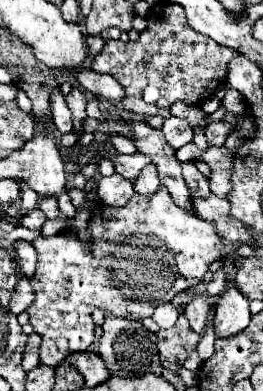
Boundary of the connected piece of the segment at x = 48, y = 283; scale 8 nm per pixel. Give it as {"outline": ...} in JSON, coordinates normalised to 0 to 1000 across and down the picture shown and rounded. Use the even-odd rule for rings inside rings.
{"outline":[[[612,476],[567,512],[536,512],[536,501],[506,496],[506,506],[468,532],[422,532],[392,517],[369,517],[338,588],[361,619],[346,639],[293,614],[285,593],[209,598],[186,609],[148,604],[125,619],[141,639],[141,691],[110,721],[125,731],[133,767],[103,798],[118,808],[110,829],[163,870],[148,916],[171,936],[217,936],[247,921],[247,910],[323,900],[354,880],[361,834],[338,813],[354,788],[392,788],[460,813],[544,818],[582,803],[597,777],[650,772],[688,742],[757,726],[795,680],[856,655],[856,624],[817,573],[673,527],[627,476]]]}

